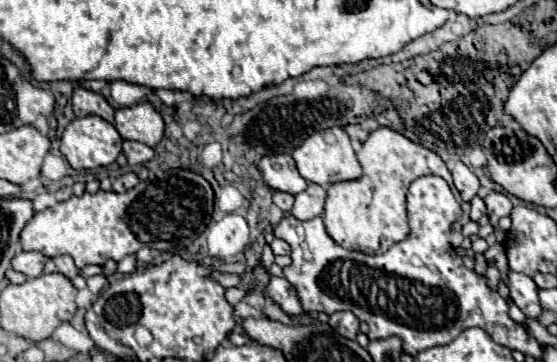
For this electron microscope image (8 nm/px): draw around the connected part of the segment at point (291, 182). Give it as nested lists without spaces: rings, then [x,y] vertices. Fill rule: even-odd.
[[[287,153],[263,157],[259,163],[259,171],[261,171],[265,183],[275,191],[285,191],[285,193],[297,195],[297,193],[305,191],[305,187],[307,187],[307,181],[297,171],[293,157]]]

